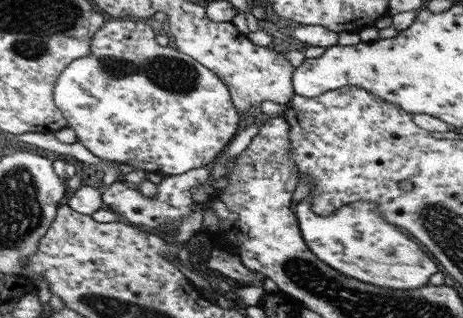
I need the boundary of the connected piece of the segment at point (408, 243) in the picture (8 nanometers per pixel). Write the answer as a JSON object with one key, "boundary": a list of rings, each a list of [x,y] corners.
{"boundary":[[[312,194],[304,197],[294,210],[302,241],[320,262],[336,272],[364,284],[390,288],[390,291],[420,288],[428,283],[434,272],[438,272],[436,264],[418,244],[396,230],[394,224],[379,217],[373,203],[357,201],[334,210],[328,216],[316,216],[309,206]]]}

